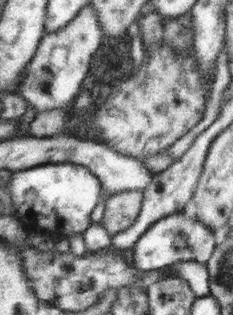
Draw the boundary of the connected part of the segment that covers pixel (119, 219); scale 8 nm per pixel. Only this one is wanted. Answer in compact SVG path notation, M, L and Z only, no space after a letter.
M132 190L109 196L103 222L112 237L136 223L143 211L144 192Z

